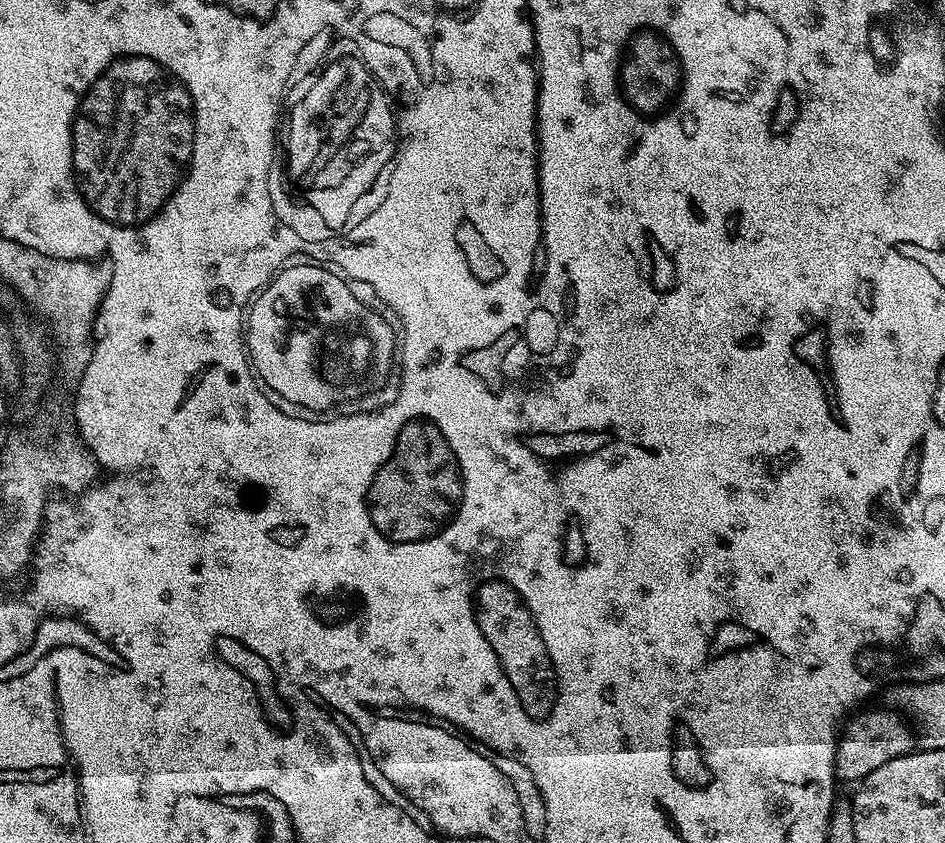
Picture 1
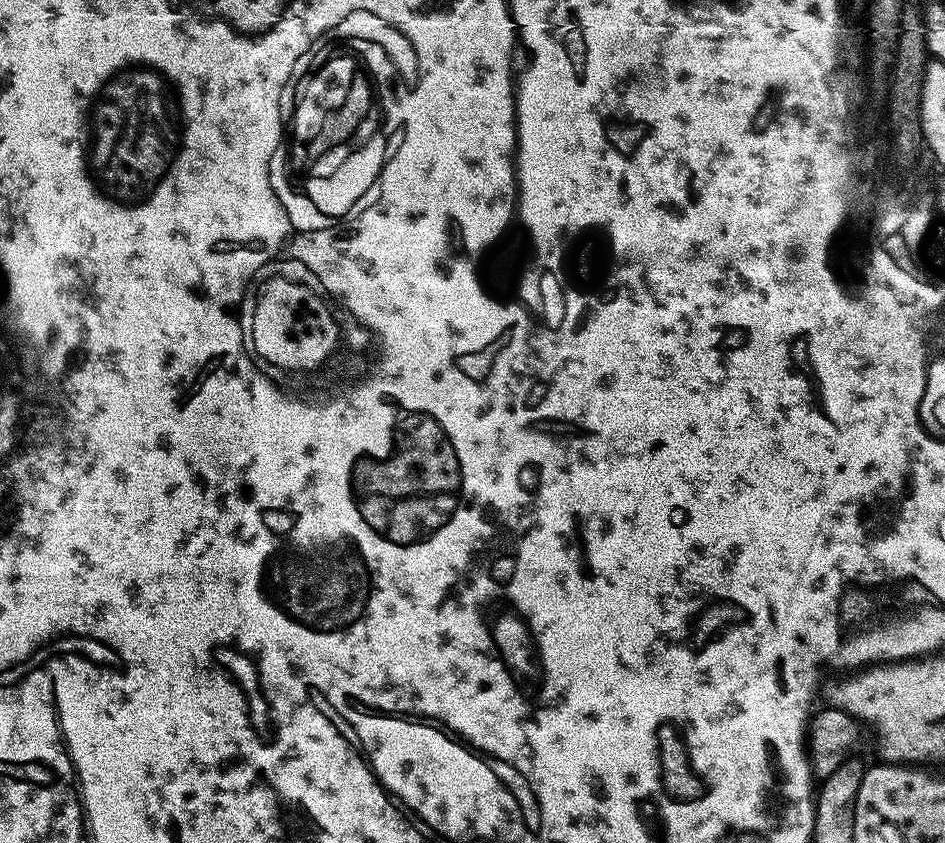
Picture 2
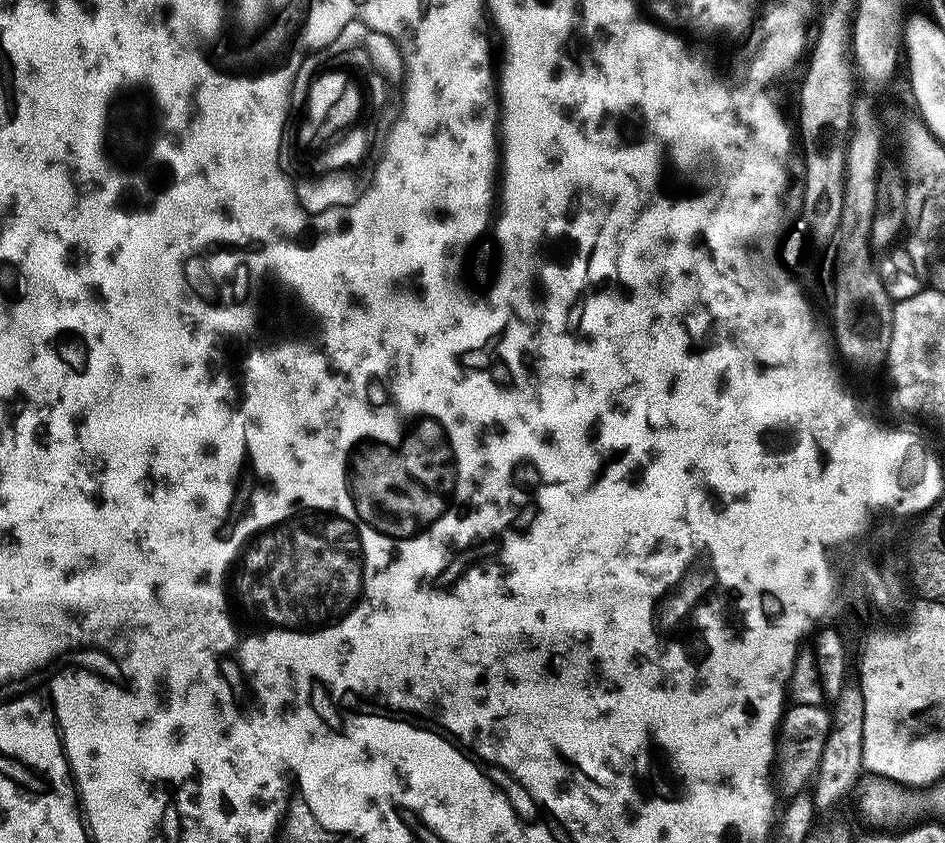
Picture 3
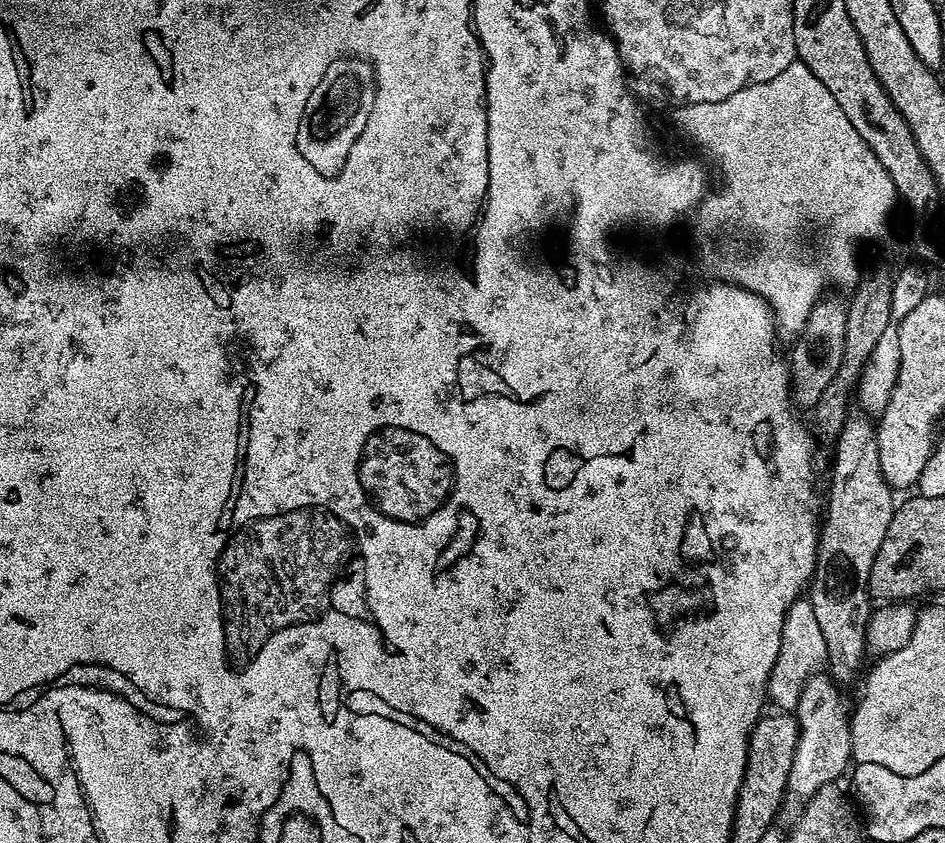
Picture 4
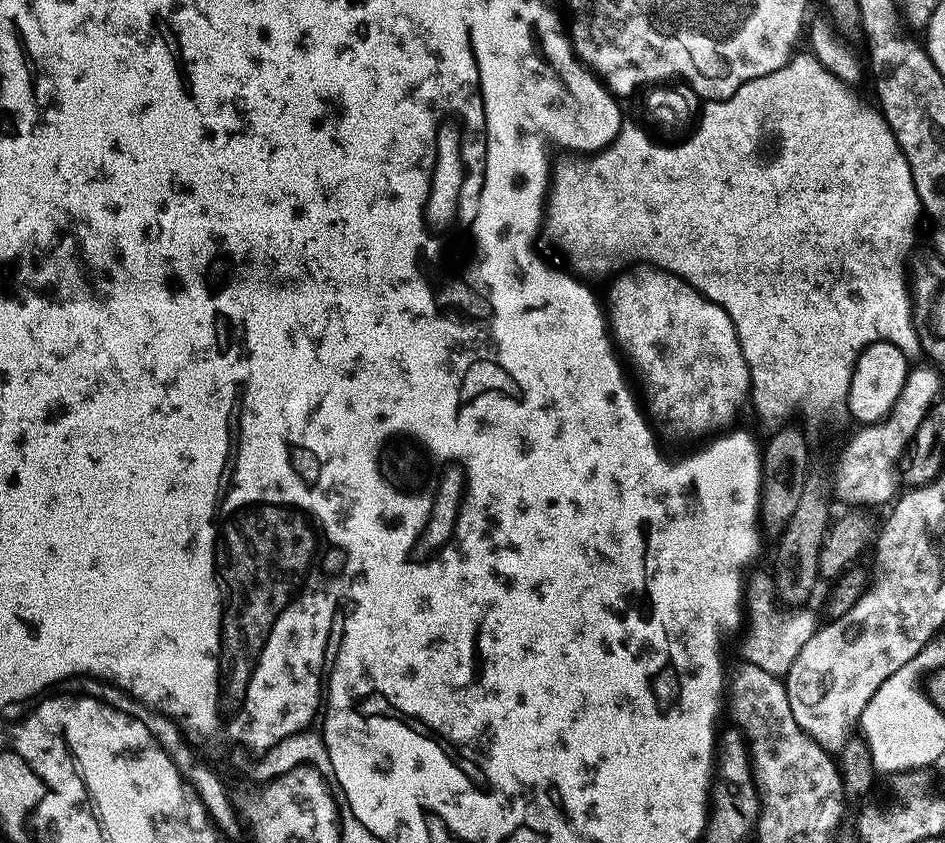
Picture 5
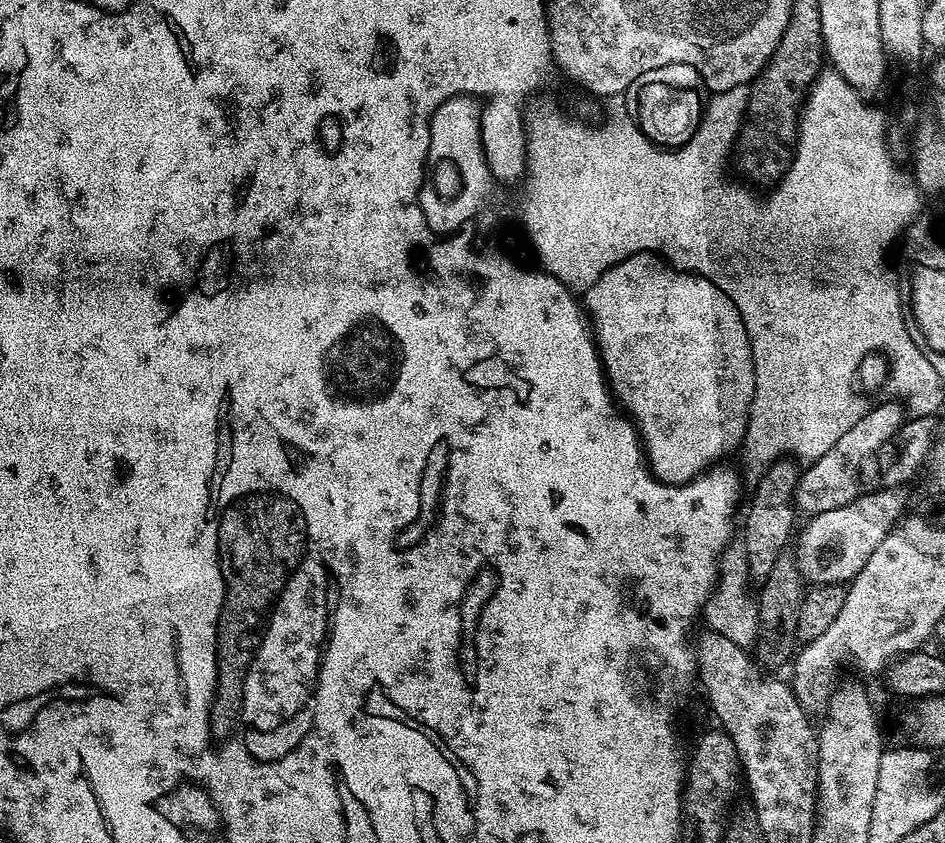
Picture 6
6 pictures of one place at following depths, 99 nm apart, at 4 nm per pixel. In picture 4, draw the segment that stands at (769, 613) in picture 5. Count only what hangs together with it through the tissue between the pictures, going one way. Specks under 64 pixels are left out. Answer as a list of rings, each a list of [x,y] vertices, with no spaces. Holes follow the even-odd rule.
[[[806,598],[796,600],[788,608],[778,658],[768,676],[767,697],[769,701],[771,703],[773,701],[779,711],[795,711],[805,682],[821,669],[819,668],[821,664],[823,666],[827,663],[827,656],[826,640],[823,637],[822,629],[819,627],[818,618],[814,615],[811,601]]]

